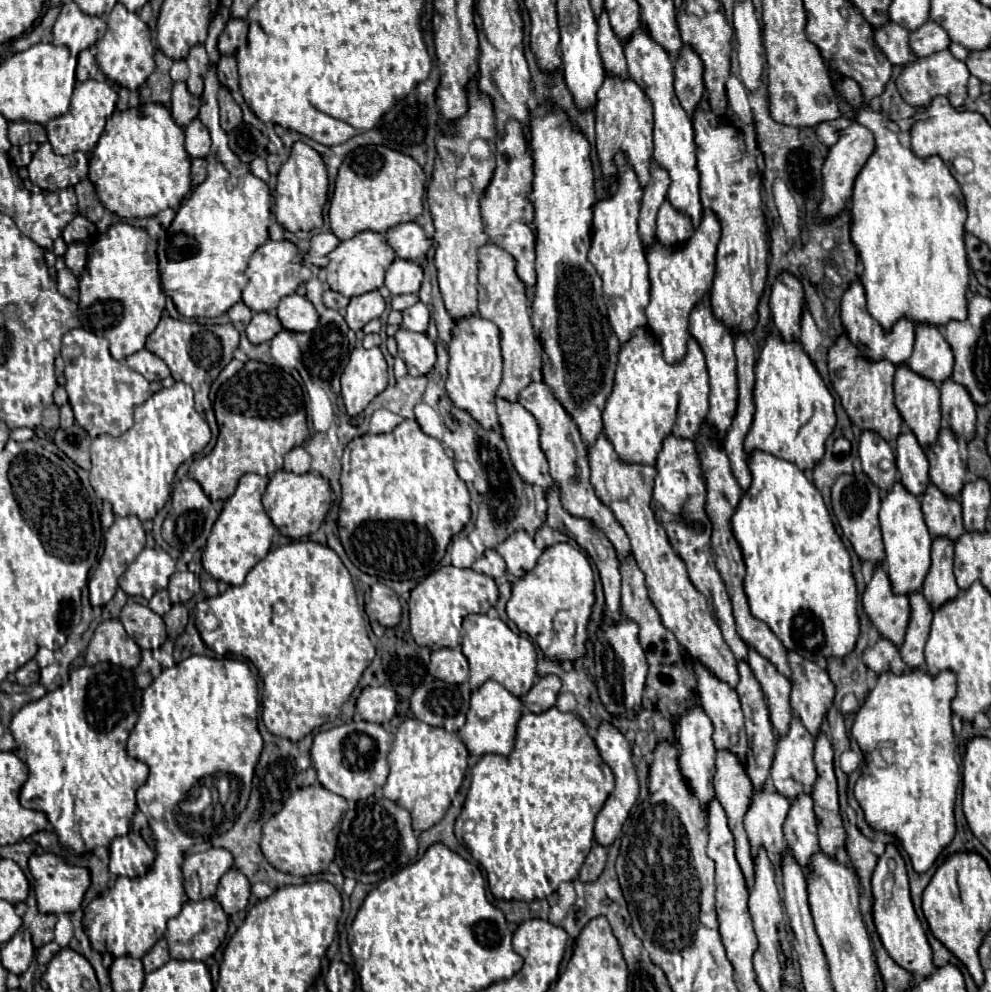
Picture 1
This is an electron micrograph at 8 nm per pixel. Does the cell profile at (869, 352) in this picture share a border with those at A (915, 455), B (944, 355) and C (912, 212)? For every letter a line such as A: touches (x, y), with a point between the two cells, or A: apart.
A: apart
B: touches (913, 344)
C: touches (875, 318)

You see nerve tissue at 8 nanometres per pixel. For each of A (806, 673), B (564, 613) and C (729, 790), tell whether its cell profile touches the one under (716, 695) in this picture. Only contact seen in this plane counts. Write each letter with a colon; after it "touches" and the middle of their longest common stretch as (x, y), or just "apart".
A: apart
B: apart
C: touches (732, 751)

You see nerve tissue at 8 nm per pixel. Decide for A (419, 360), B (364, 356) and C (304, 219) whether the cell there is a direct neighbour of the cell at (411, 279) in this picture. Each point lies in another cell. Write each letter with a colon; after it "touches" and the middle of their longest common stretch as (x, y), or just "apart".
A: apart
B: apart
C: apart

